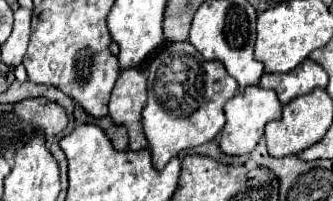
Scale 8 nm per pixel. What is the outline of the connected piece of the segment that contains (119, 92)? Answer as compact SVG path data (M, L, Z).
M121 69L119 79L111 91L109 111L115 123L121 123L129 129L129 149L145 149L147 139L143 133L143 105L147 101L147 77L141 69Z

